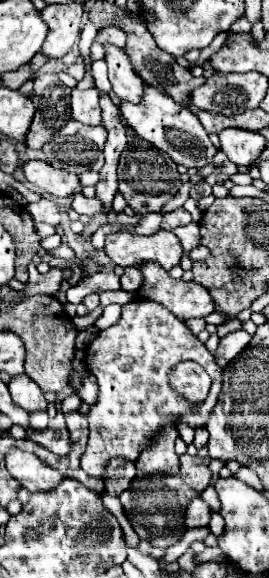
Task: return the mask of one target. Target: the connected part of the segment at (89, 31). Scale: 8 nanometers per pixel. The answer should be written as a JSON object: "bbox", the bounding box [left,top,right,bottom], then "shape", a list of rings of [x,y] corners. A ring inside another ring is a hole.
{"bbox":[80,20,98,66],"shape":[[[86,20],[84,22],[84,28],[82,28],[82,34],[80,34],[80,52],[84,54],[84,60],[86,60],[86,66],[90,66],[90,58],[88,58],[88,52],[90,52],[90,46],[94,42],[94,36],[98,34],[98,28]]]}

